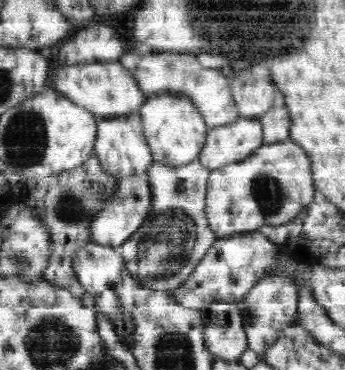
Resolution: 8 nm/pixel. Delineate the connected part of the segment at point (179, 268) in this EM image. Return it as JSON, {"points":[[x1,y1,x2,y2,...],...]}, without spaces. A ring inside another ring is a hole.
{"points":[[199,159,181,167,170,168,158,162,148,167,145,175,151,185,152,212,135,234,119,248,126,269,142,285,168,279,168,292,179,288,196,269,197,264,208,253,217,240,212,232,205,212,207,182,211,170]]}

